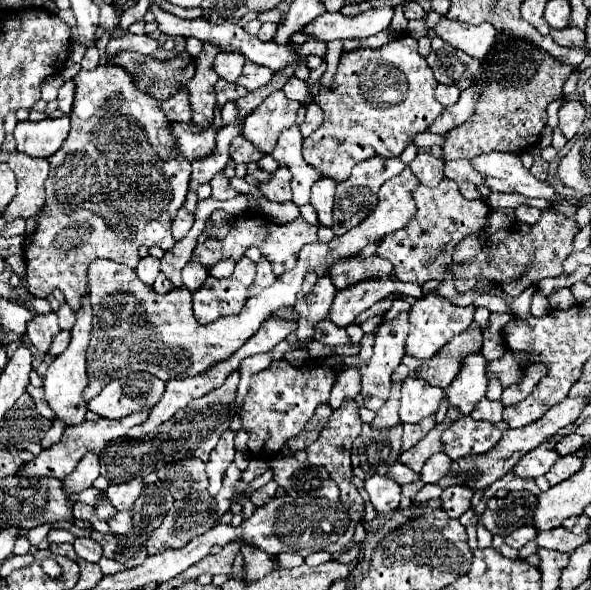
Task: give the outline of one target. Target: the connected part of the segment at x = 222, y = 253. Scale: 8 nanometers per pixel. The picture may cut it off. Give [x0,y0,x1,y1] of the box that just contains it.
[193,211,317,277]

